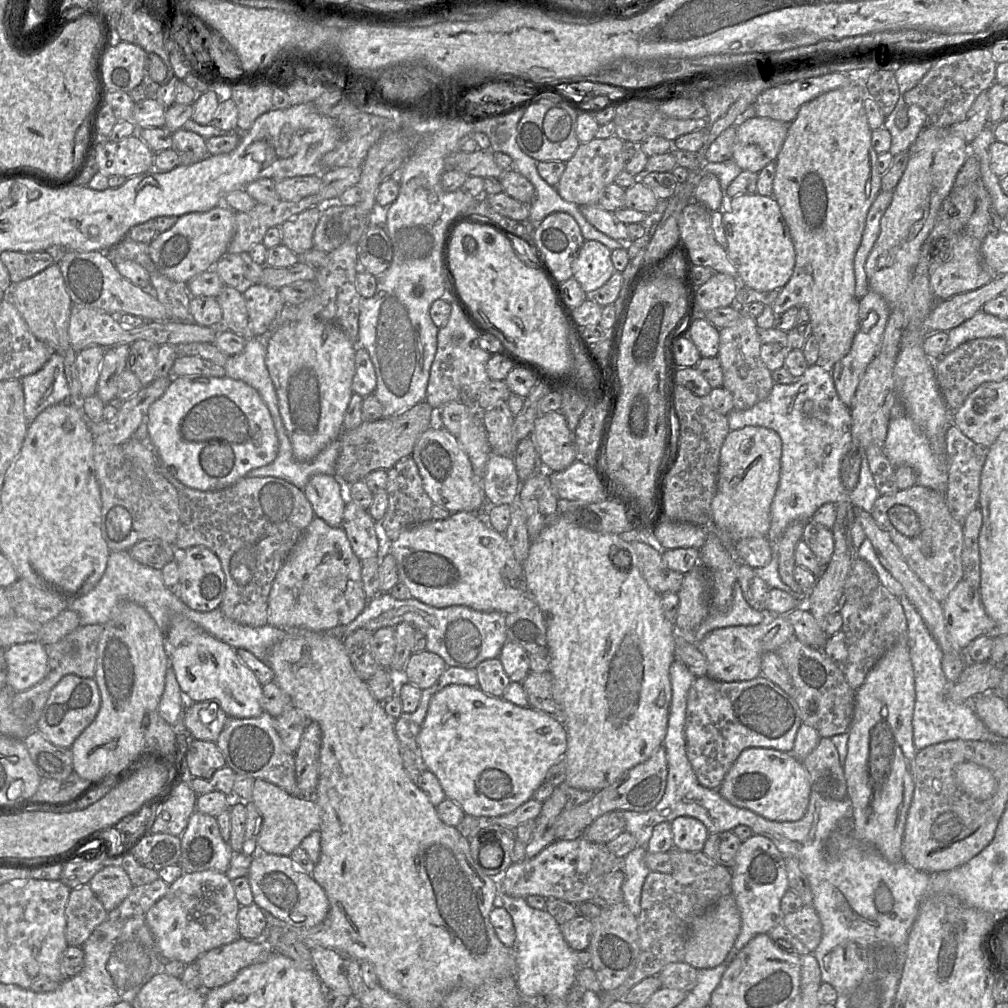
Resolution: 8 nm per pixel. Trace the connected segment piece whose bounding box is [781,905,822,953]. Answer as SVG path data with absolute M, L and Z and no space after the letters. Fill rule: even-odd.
M813 905L783 915L781 923L812 953L820 943L822 925Z

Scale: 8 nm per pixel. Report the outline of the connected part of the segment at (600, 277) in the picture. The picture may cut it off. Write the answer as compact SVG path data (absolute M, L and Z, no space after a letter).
M585 240L573 262L573 278L585 293L603 286L615 272L611 250L596 240Z

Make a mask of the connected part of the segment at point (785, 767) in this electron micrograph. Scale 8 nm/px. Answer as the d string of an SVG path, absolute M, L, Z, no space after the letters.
M755 747L741 752L717 790L731 804L779 822L802 819L812 792L808 772L792 753Z

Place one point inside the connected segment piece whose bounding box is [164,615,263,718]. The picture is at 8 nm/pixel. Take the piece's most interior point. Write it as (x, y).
(207, 669)

